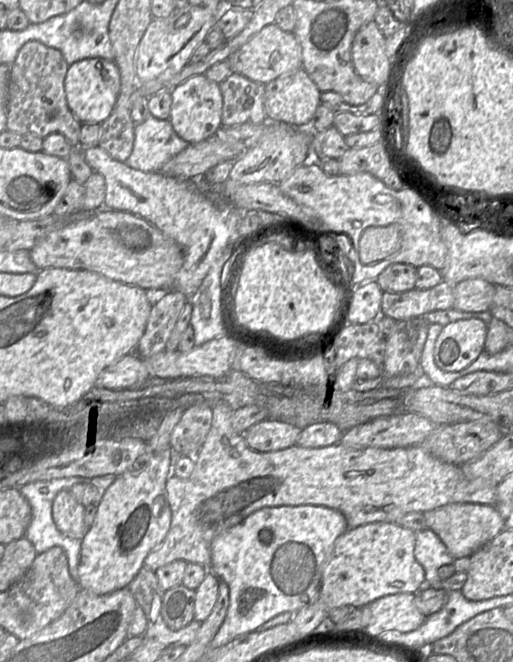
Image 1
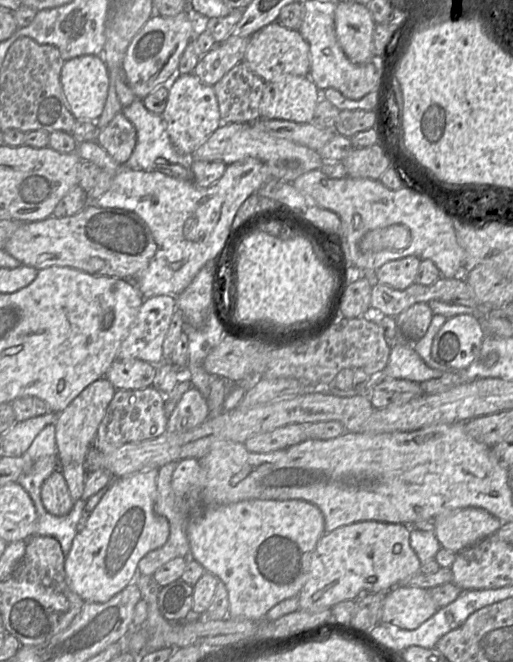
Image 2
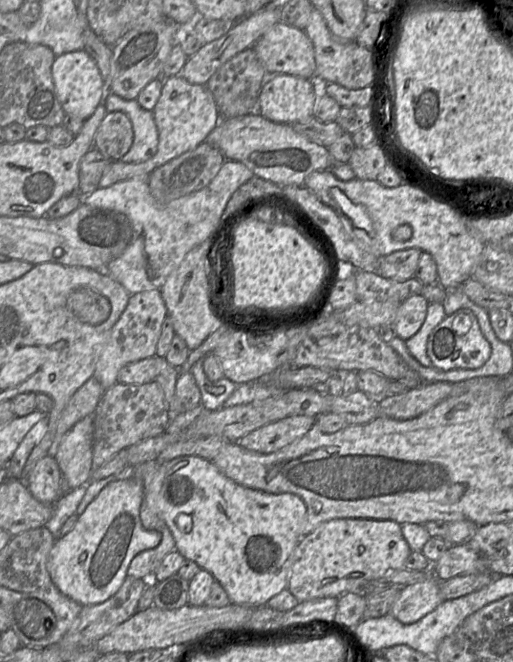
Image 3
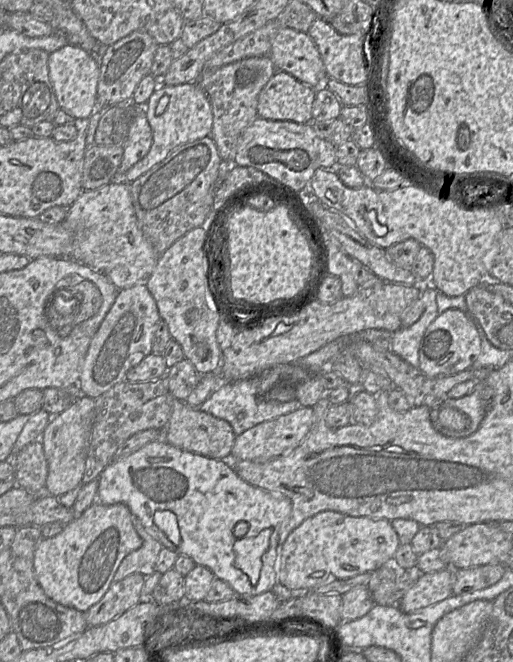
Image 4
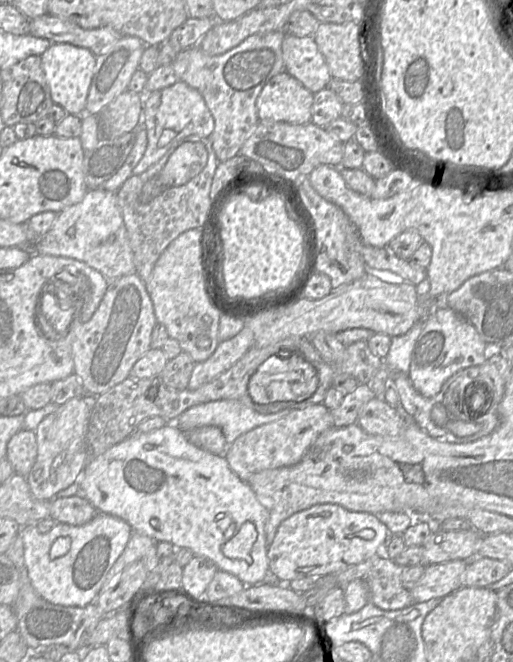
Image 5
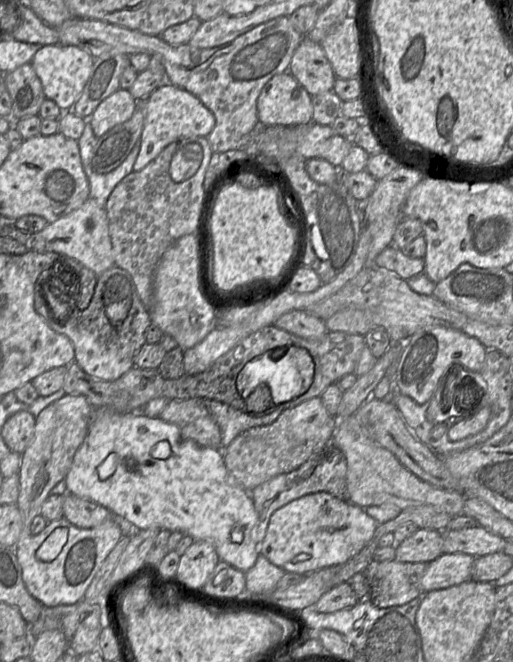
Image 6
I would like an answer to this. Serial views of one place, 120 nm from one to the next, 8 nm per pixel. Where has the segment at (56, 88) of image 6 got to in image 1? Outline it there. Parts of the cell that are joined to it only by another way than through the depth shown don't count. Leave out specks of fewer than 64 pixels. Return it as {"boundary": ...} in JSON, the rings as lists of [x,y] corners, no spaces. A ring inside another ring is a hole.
{"boundary":[[[84,59],[69,66],[64,85],[68,107],[80,123],[101,124],[115,108],[120,92],[120,72],[114,61]]]}

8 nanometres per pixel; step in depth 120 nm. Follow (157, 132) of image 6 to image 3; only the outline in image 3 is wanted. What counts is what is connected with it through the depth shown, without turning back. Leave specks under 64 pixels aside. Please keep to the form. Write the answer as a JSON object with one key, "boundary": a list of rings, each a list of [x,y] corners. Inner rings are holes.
{"boundary":[[[180,75],[162,80],[161,95],[152,110],[158,130],[156,154],[142,163],[111,162],[99,182],[100,188],[107,188],[134,177],[148,177],[155,169],[185,152],[194,150],[201,143],[207,141],[211,132],[220,122],[220,114],[215,99],[206,85],[191,84]]]}

